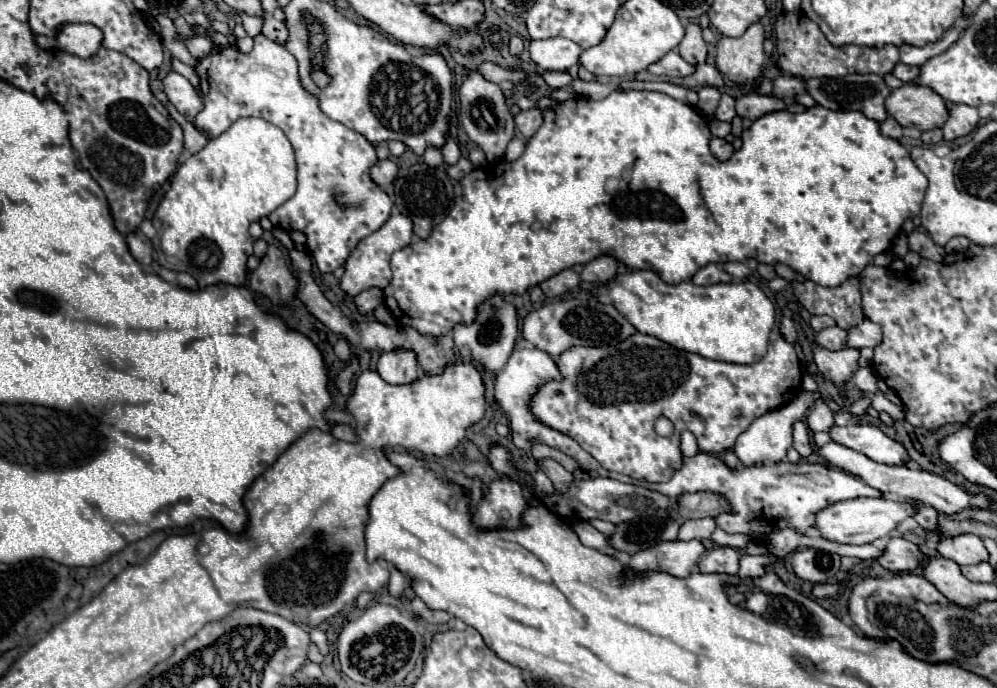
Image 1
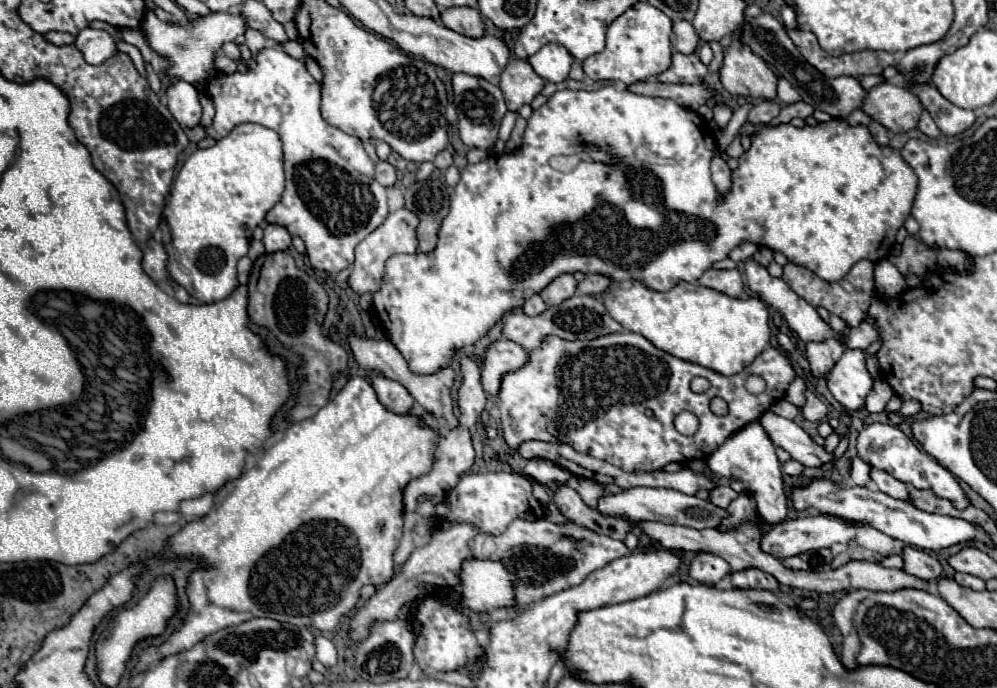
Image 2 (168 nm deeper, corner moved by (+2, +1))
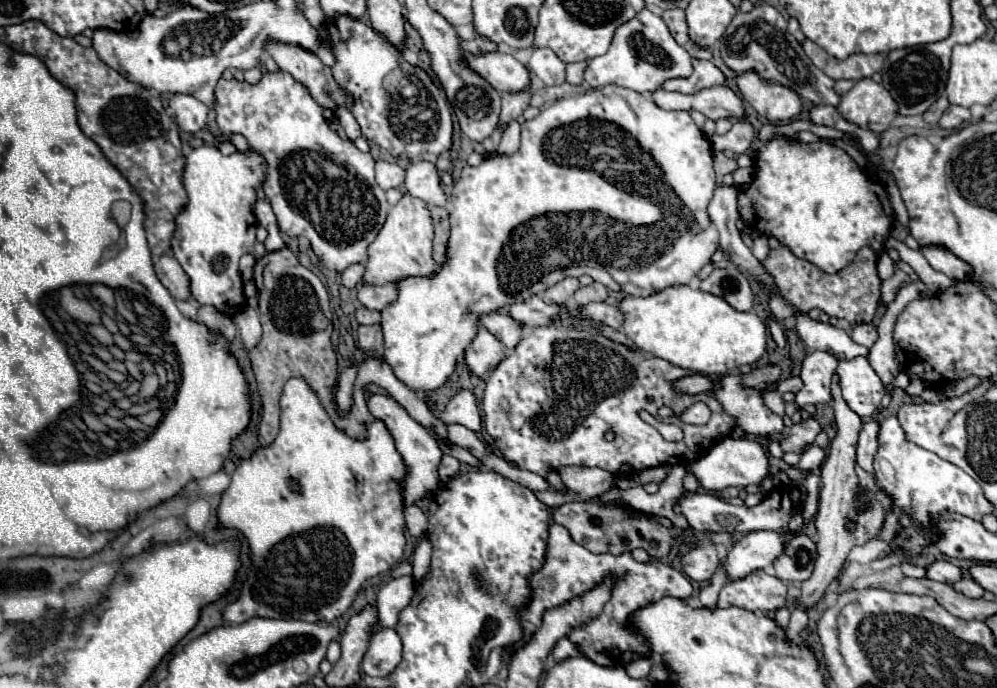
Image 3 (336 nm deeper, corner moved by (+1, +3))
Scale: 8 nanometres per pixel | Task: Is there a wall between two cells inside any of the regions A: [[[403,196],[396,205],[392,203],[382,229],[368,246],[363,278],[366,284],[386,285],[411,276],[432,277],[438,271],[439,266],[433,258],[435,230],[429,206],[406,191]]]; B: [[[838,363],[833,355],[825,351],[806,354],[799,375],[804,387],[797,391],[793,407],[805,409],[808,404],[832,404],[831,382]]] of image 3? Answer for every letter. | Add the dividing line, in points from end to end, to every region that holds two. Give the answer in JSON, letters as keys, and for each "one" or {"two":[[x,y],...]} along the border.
{"A":"one","B":"one"}

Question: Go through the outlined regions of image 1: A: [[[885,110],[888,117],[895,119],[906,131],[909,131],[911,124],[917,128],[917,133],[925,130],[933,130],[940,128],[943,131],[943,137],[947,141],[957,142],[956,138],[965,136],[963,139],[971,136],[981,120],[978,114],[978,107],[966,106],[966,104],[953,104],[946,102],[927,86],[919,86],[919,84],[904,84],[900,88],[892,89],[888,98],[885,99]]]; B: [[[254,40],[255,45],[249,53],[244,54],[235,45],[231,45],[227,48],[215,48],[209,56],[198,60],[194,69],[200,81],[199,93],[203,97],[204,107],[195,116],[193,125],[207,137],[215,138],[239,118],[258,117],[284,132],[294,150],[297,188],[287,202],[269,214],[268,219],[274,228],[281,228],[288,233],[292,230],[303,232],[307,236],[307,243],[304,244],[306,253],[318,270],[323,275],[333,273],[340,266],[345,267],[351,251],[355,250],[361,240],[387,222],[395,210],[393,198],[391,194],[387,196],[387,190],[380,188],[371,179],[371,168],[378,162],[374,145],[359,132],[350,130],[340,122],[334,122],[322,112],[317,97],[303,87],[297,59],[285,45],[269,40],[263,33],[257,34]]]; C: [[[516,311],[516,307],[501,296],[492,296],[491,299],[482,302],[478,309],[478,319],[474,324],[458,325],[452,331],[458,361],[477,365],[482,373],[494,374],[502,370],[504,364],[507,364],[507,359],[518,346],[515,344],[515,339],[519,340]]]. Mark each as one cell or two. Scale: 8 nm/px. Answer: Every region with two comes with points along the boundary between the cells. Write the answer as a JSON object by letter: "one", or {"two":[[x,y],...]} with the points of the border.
{"A":{"two":[[946,102],[947,116],[940,129]]},"B":"one","C":"one"}

